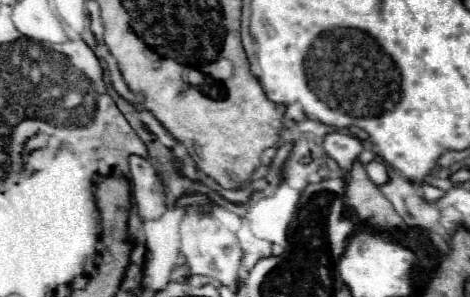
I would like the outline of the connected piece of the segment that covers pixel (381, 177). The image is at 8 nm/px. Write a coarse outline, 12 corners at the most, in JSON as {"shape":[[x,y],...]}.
{"shape":[[383,162],[365,166],[369,178],[379,186],[387,182],[387,168]]}

